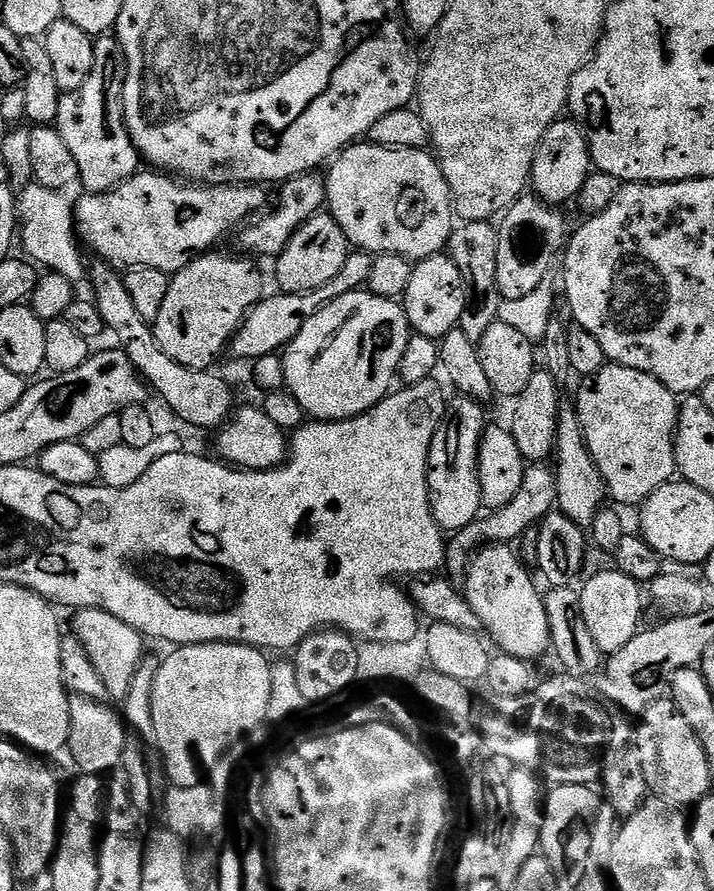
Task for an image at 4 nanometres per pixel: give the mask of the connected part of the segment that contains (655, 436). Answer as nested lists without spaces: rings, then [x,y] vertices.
[[[609,363],[602,370],[598,370],[593,376],[587,377],[583,381],[584,384],[580,388],[580,393],[574,397],[576,406],[576,416],[580,420],[580,429],[584,432],[584,441],[590,450],[590,454],[594,458],[594,462],[598,466],[598,470],[604,479],[604,487],[607,495],[612,496],[617,500],[615,503],[620,504],[636,504],[635,506],[643,505],[650,494],[654,494],[654,490],[658,490],[663,484],[667,484],[669,480],[677,475],[676,471],[676,419],[680,413],[680,405],[678,403],[677,393],[668,389],[662,382],[658,382],[658,378],[654,378],[650,374],[646,374],[642,370],[634,370],[627,368],[621,364]]]

